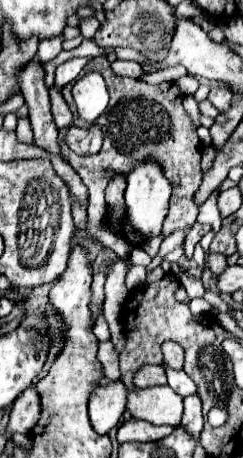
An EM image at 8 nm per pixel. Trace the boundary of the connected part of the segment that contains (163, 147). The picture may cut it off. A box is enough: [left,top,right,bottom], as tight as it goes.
[61,56,201,238]

